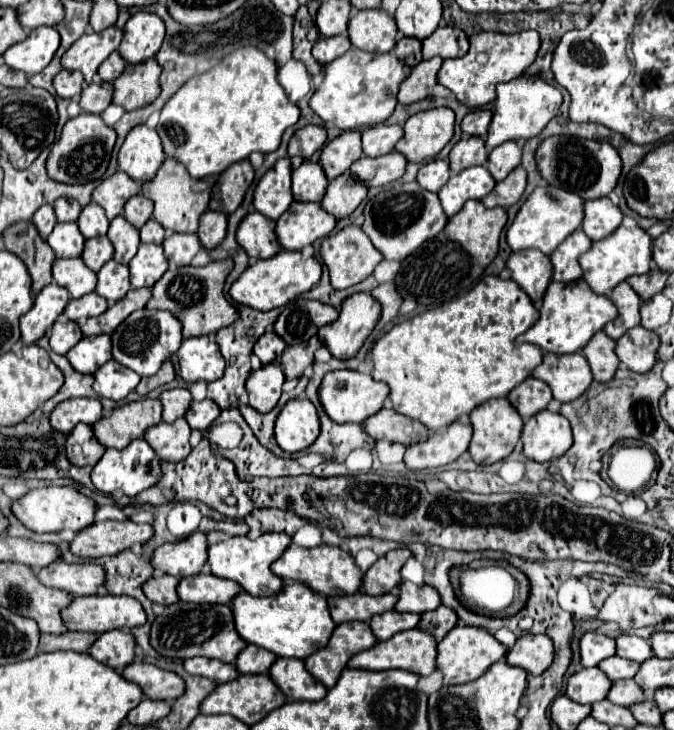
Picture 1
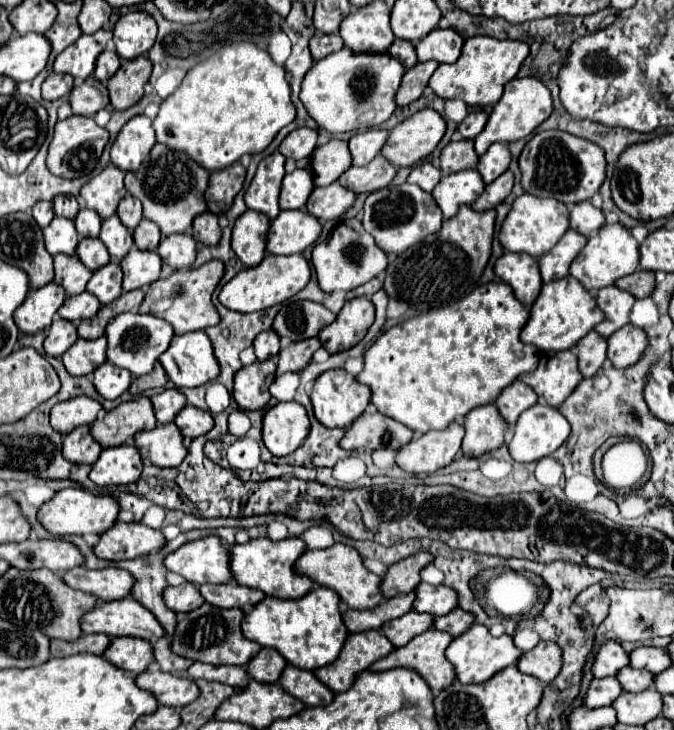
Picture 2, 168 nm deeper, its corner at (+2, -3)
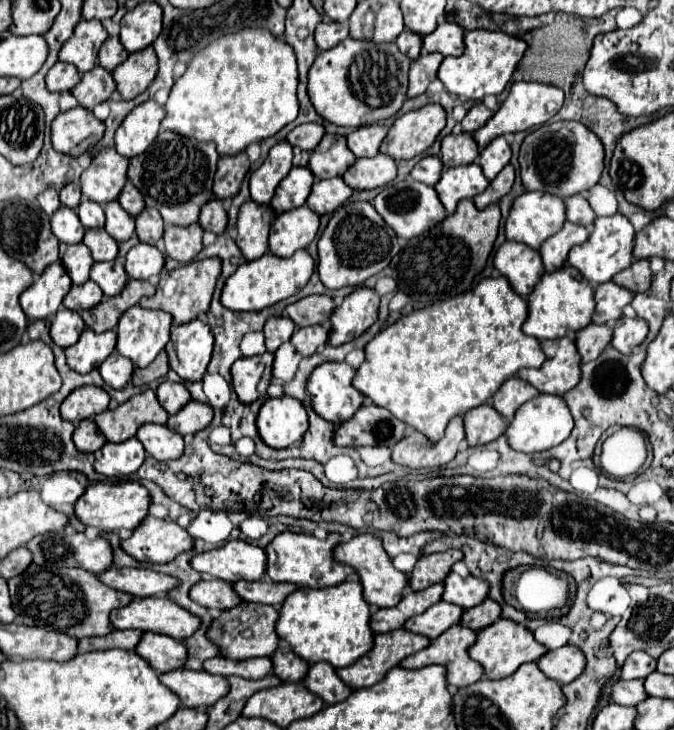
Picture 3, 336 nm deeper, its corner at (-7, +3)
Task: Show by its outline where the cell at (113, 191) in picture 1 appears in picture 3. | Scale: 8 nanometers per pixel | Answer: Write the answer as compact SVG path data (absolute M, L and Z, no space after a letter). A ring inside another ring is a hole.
M101 149L81 175L81 191L87 199L107 205L117 201L125 181L129 159L115 149Z

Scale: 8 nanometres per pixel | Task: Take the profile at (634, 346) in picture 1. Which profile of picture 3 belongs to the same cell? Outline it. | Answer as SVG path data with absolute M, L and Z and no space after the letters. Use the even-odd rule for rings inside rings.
M623 317L623 319L619 319L619 323L615 323L611 345L619 353L629 355L637 345L641 345L645 341L647 333L649 333L649 327L647 327L647 323L643 319Z

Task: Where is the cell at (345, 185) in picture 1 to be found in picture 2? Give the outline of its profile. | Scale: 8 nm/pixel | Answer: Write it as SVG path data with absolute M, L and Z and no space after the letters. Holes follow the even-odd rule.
M334 181L328 187L316 187L312 191L306 203L306 211L322 221L338 219L348 207L354 205L354 199L356 195L352 191L348 191L338 181Z

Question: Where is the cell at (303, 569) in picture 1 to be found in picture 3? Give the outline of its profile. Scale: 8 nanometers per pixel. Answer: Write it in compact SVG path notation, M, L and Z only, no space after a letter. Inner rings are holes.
M363 533L363 535L353 537L351 541L339 543L333 549L333 557L339 563L349 565L349 567L355 569L355 573L359 575L359 583L363 587L363 599L369 605L375 605L375 607L393 607L393 605L397 605L401 601L401 589L407 585L407 575L401 573L401 571L397 571L393 567L389 555L383 549L383 543L381 543L379 535Z

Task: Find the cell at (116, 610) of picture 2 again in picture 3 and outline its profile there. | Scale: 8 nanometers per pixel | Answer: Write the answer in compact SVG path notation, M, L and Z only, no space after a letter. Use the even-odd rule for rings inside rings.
M143 597L131 601L127 607L119 607L109 615L115 629L139 629L171 635L173 639L185 639L195 633L199 619L185 609L179 609L163 597Z

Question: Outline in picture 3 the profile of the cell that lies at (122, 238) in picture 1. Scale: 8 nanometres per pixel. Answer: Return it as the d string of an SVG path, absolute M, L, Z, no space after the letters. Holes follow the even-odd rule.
M117 201L107 203L105 215L107 215L105 229L117 243L127 241L135 233L135 217L131 217Z

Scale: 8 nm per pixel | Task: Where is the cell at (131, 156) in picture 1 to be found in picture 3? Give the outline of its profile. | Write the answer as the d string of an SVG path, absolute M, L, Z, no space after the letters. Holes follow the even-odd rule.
M153 99L137 105L115 133L115 149L119 155L125 155L129 159L141 155L155 141L163 115L165 109Z

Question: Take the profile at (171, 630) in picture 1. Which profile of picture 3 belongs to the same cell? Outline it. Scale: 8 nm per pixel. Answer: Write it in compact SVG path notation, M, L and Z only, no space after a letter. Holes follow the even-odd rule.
M241 601L237 607L225 609L217 619L213 619L205 635L219 647L221 657L235 661L251 657L269 657L279 643L279 637L275 635L275 619L277 619L275 607Z

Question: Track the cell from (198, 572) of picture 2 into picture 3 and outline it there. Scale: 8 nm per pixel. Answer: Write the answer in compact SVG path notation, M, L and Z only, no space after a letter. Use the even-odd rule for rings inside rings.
M241 539L191 557L191 567L223 581L257 581L265 575L265 551Z

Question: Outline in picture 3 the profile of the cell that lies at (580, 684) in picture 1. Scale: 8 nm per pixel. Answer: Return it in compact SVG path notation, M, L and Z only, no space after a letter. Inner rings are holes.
M619 679L611 689L611 699L619 705L637 705L645 697L647 697L647 693L643 689L641 679L631 679L631 681Z

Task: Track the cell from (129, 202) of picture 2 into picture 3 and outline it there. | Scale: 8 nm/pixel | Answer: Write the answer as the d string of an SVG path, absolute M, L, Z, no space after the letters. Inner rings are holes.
M127 183L127 185L123 187L123 191L121 191L121 195L119 195L119 203L121 203L121 207L123 207L129 215L133 215L133 217L137 217L137 215L145 209L143 195L141 195L139 189L135 189L131 183Z

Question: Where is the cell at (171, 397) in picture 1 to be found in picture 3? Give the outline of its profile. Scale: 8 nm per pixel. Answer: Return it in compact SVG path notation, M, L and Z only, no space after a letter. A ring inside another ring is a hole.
M163 381L157 387L157 399L167 409L169 415L175 415L181 407L185 407L191 401L191 393L187 391L187 387L183 383Z

